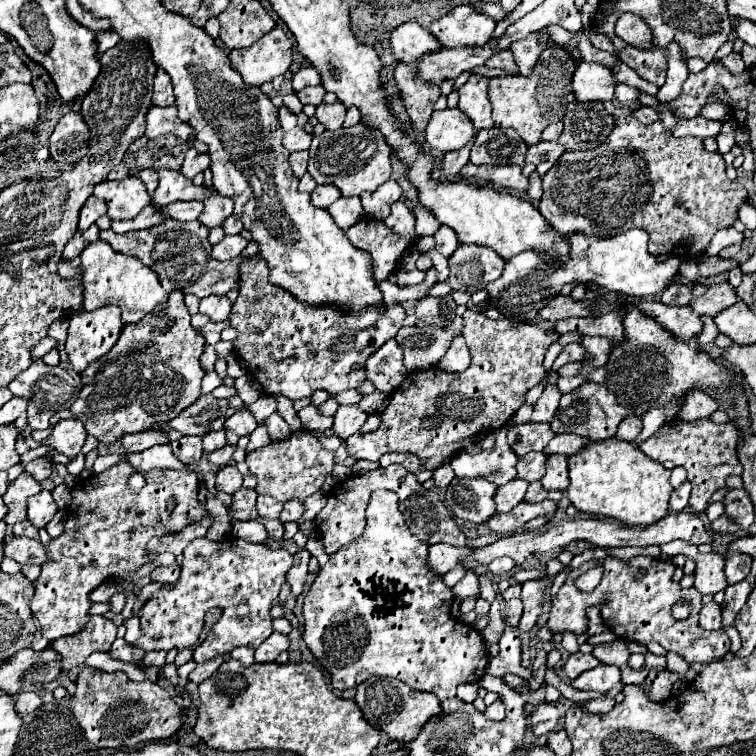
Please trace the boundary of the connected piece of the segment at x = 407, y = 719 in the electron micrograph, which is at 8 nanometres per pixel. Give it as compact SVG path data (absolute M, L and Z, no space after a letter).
M369 678L361 682L357 686L355 702L371 726L383 730L391 740L399 740L399 742L413 740L419 734L421 726L427 722L427 718L441 712L439 700L433 694L415 692L395 678Z

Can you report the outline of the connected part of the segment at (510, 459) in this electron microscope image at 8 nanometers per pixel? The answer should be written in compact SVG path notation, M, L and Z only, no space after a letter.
M503 426L495 432L495 446L491 452L479 452L469 456L467 452L457 452L451 460L455 476L487 476L493 484L501 486L517 476L515 472L517 456L507 444L507 428Z

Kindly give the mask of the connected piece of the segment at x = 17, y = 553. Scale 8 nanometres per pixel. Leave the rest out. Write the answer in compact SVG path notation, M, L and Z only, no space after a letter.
M13 538L5 544L3 554L7 558L17 560L19 564L45 564L47 562L47 550L39 540L31 538Z

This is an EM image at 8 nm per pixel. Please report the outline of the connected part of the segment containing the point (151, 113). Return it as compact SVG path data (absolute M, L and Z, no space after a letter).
M151 106L145 116L145 136L151 140L169 132L187 140L191 134L191 128L187 126L187 122L179 120L175 106L169 106L169 108Z

